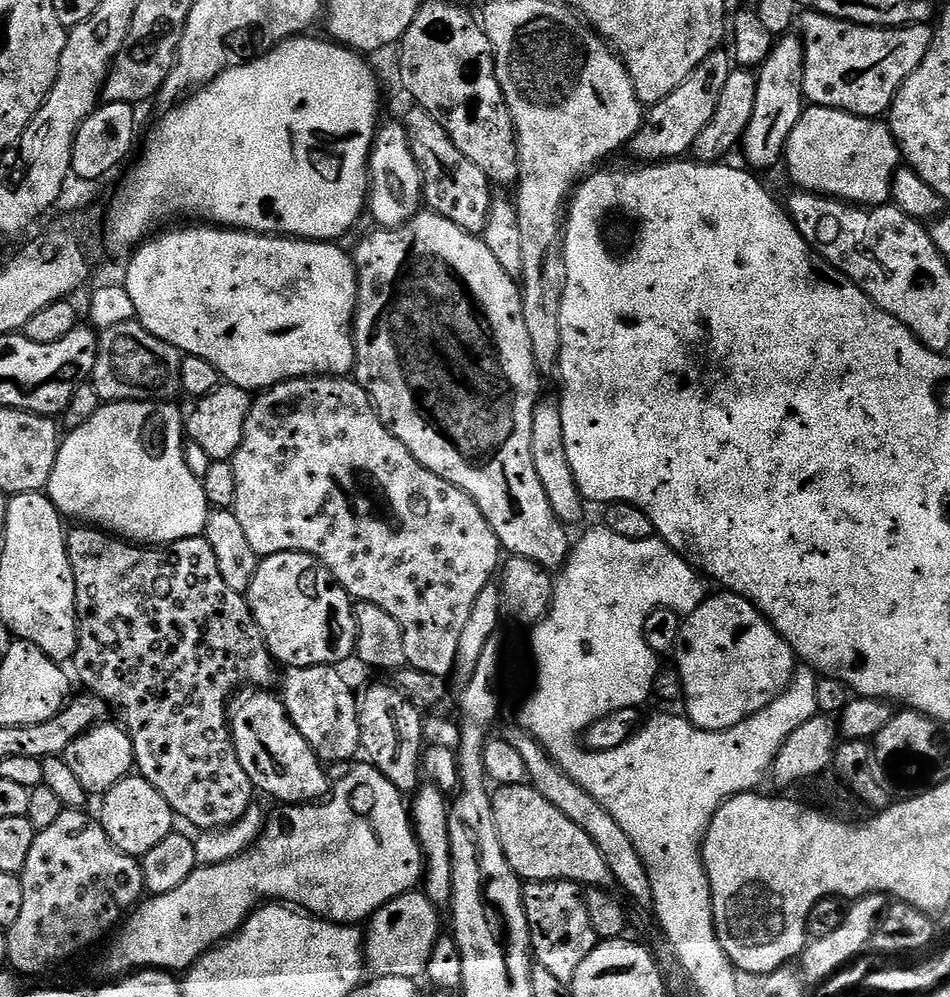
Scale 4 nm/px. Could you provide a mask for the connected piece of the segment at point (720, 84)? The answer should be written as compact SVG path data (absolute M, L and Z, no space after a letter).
M727 51L711 52L684 79L678 90L674 90L657 104L651 105L630 145L630 151L640 159L637 161L663 162L687 157L696 147L698 134L706 130L706 122L714 118L714 110L718 110L718 97L722 95L722 89L730 79L733 67L733 57Z

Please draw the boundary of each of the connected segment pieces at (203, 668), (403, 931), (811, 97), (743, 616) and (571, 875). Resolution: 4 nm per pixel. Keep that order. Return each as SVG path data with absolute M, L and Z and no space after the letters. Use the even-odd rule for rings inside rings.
M76 526L67 533L68 557L74 574L76 587L76 655L72 657L71 667L76 667L76 676L85 693L102 698L113 709L120 708L119 719L132 739L134 750L134 768L143 776L166 802L170 802L173 813L184 820L189 820L196 830L215 830L229 828L236 824L253 807L254 789L250 778L246 778L246 770L242 770L242 762L238 762L238 754L234 750L230 731L230 701L234 694L241 690L264 690L272 680L274 661L268 652L262 630L254 618L248 601L241 593L230 590L226 586L226 578L222 578L222 570L218 570L218 558L214 558L214 550L204 536L191 536L167 546L137 546L125 542L115 535L92 526Z
M420 890L402 894L382 906L366 924L364 962L367 971L376 978L389 976L416 980L423 977L428 970L434 942L442 935L439 915L441 916L441 913L436 905Z
M811 10L799 17L798 32L804 41L807 103L873 118L883 117L891 109L896 92L906 78L918 70L922 58L926 58L934 35L928 24L914 24L910 28L867 28Z
M727 590L719 594L721 596L709 595L693 612L683 617L680 643L674 649L674 667L682 678L682 704L688 707L688 720L704 731L718 732L738 726L748 716L770 706L774 698L788 689L798 667L798 657L792 647L778 635L776 627L752 605L751 600Z
M513 782L499 785L492 792L494 826L506 854L506 862L521 881L569 880L581 886L604 886L612 880L606 858L598 846L590 842L590 834L582 826L574 826L562 810L557 810L531 783Z

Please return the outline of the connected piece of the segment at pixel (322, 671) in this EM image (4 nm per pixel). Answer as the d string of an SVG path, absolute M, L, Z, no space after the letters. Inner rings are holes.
M330 664L301 668L285 667L284 677L281 678L278 689L286 714L290 722L294 722L298 734L302 734L302 738L310 742L321 761L329 765L336 764L339 760L355 761L361 751L358 696L355 691L352 693L347 678L340 671L339 667Z

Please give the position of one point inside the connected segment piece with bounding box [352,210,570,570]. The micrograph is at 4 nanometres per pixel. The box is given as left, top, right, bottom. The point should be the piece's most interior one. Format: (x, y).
(442, 349)

